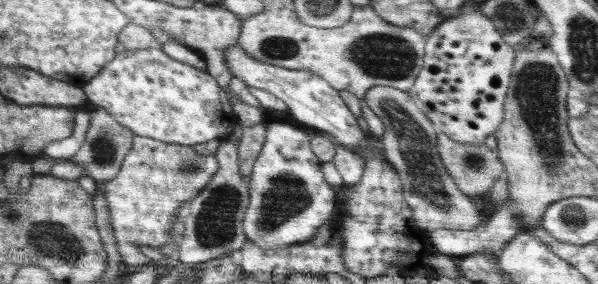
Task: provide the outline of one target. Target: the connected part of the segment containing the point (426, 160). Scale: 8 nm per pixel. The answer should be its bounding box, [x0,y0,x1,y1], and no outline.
[361,86,488,232]

